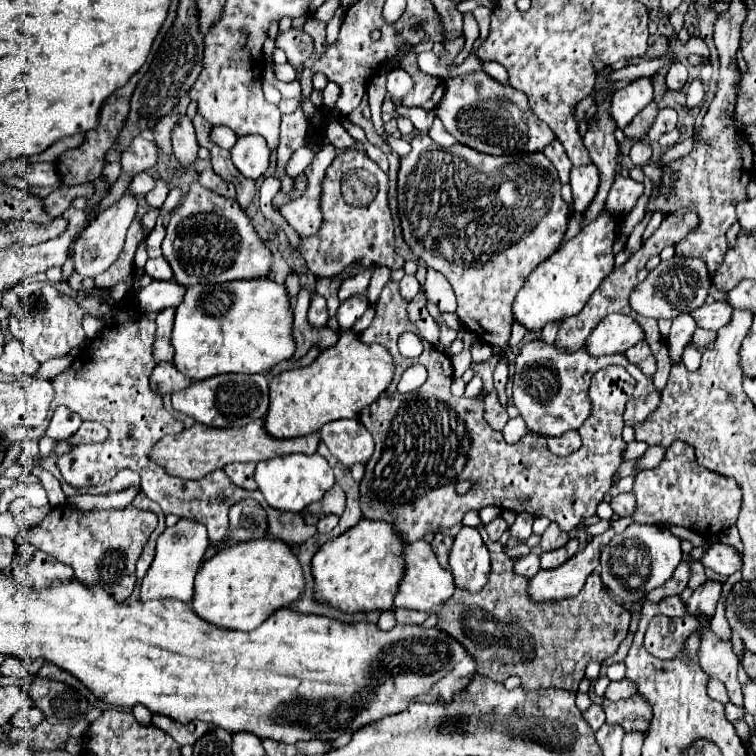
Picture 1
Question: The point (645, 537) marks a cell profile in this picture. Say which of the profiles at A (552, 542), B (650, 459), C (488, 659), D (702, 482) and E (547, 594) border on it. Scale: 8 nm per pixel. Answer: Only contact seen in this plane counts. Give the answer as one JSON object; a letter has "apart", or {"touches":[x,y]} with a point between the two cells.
{"A":"apart","B":"apart","C":{"touches":[601,580]},"D":{"touches":[638,522]},"E":{"touches":[602,549]}}

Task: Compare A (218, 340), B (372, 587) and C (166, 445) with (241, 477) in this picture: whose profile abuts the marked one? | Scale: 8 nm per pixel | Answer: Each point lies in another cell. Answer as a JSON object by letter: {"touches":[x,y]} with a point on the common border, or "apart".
{"A":"apart","B":"apart","C":{"touches":[238,462]}}

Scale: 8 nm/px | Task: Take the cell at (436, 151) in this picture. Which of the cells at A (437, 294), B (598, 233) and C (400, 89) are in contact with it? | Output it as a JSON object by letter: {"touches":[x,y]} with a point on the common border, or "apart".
{"A":{"touches":[448,282]},"B":{"touches":[526,279]},"C":"apart"}

